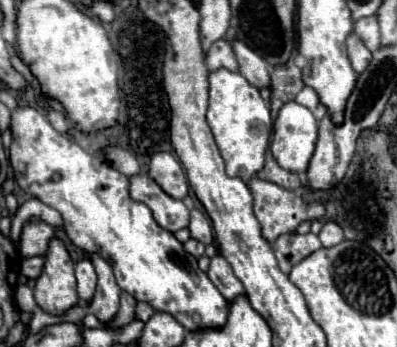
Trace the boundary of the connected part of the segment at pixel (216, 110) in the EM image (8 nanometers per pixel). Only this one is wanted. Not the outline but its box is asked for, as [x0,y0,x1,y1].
[207,68,271,182]

